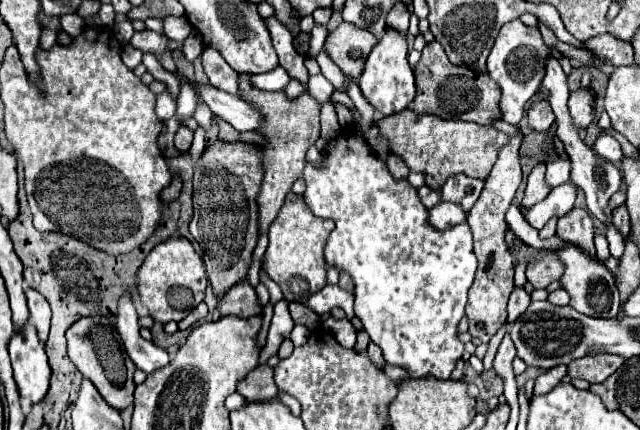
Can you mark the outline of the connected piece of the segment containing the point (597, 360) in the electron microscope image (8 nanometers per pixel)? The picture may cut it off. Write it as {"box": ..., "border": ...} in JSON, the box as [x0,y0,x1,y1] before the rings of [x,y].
{"box":[567,356,623,384],"border":[[[587,356],[585,360],[573,360],[567,368],[571,378],[583,378],[593,384],[609,378],[623,362],[621,356]]]}

